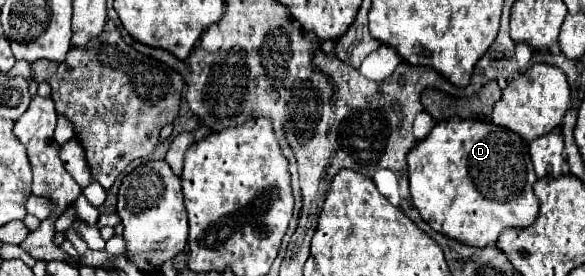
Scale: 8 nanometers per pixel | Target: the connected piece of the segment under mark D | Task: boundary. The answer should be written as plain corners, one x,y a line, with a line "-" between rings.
451,119
433,127
427,139
419,141
407,155
409,161
409,189
415,209
431,229
443,233
469,247
487,247
497,241
505,229
525,229
535,223
539,201
533,195
537,175
527,153
527,145
513,131
473,119

